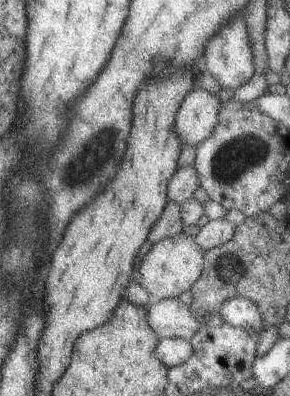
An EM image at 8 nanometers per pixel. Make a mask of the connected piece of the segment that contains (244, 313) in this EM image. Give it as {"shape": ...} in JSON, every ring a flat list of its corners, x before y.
{"shape":[[232,296,221,303,219,309,222,321,231,326,252,328,258,335,264,330,264,319,258,311,257,305,242,296]]}

